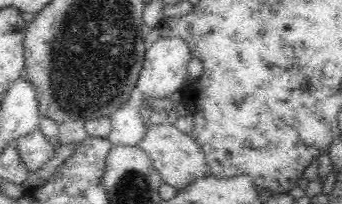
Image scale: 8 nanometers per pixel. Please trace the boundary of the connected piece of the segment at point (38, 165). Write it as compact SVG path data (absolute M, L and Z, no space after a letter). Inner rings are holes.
M39 129L22 137L17 143L17 155L27 173L39 171L54 156L55 149L45 141Z

